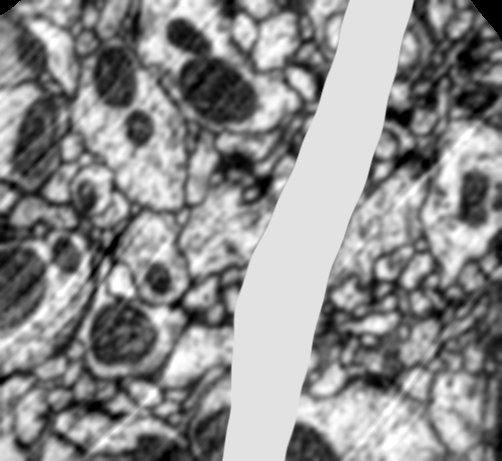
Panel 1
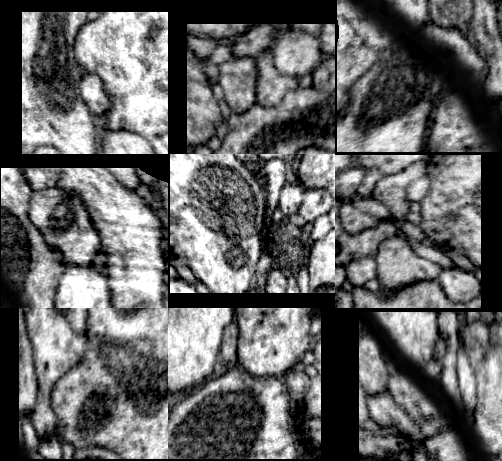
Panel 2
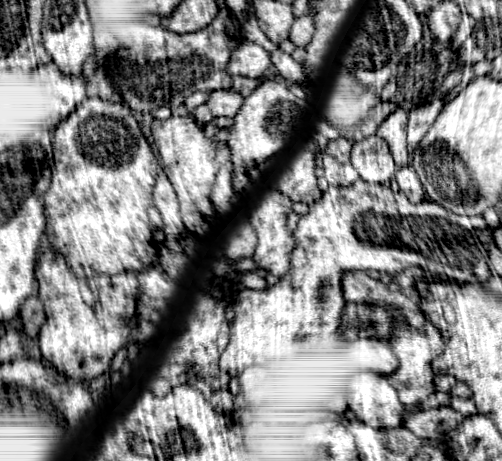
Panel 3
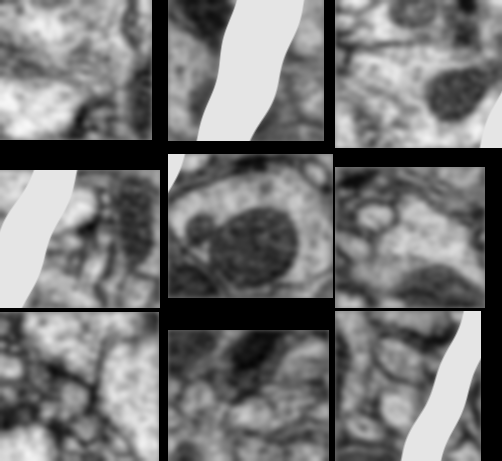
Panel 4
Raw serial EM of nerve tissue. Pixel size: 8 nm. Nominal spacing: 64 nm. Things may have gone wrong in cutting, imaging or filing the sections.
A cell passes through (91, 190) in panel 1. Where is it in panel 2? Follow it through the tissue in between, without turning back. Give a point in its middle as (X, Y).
(298, 56)

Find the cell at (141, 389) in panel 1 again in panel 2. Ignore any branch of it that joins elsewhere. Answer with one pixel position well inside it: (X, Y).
(361, 272)

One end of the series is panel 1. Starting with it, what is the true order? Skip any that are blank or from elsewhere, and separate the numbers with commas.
1, 3, 4, 2

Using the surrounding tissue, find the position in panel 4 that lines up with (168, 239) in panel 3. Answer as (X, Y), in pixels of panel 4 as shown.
(104, 438)

